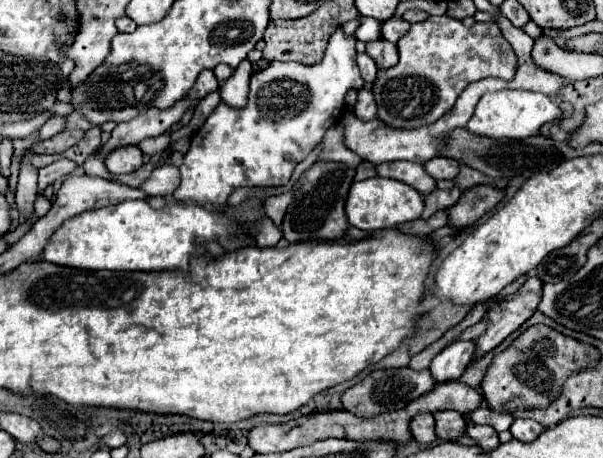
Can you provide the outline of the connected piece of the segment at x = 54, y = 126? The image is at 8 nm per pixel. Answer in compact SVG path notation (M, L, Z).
M53 116L53 118L49 118L49 120L41 126L39 136L37 136L37 140L35 140L33 144L39 144L39 140L51 138L51 136L55 136L57 132L61 132L61 130L63 130L63 124L65 124L65 118L61 118L61 116Z

